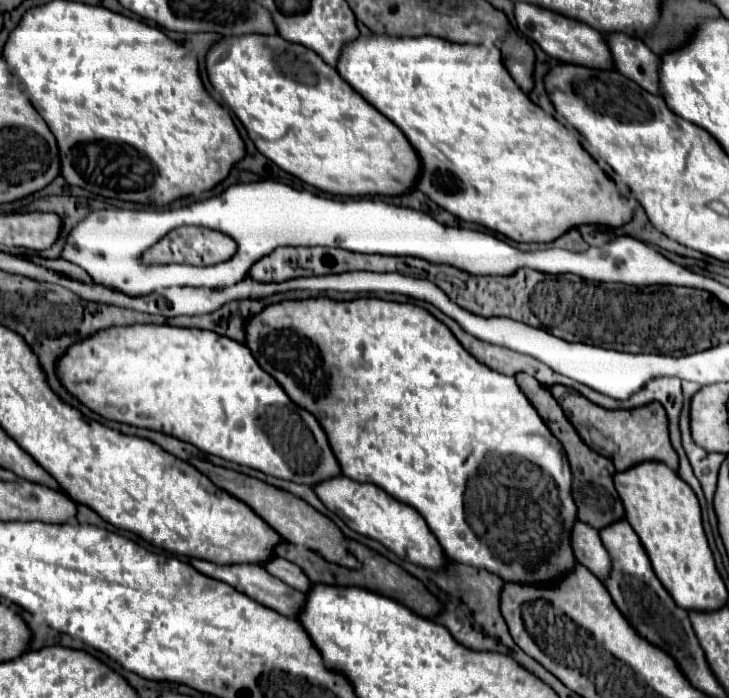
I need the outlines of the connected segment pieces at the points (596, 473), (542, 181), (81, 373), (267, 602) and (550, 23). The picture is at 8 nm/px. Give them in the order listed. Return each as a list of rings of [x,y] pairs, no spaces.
[[[517,373],[515,375],[515,381],[519,385],[519,389],[525,393],[525,397],[529,399],[529,403],[535,407],[535,411],[539,413],[539,417],[545,421],[545,425],[549,427],[549,431],[559,439],[559,443],[563,445],[565,449],[565,455],[569,459],[569,465],[571,465],[571,473],[573,473],[573,487],[571,487],[571,495],[573,495],[573,501],[577,505],[577,519],[595,527],[595,529],[603,529],[615,521],[619,521],[625,511],[623,511],[623,505],[621,505],[621,499],[613,487],[613,475],[615,475],[615,467],[613,463],[595,453],[593,449],[589,449],[581,437],[577,435],[577,431],[571,427],[571,423],[567,421],[563,409],[559,407],[559,403],[553,399],[553,395],[549,393],[549,389],[545,385],[541,385],[539,381],[535,381],[535,377],[527,375],[527,373]]]
[[[361,35],[357,41],[347,43],[343,47],[343,55],[339,59],[337,71],[351,87],[355,87],[367,101],[371,101],[373,107],[377,107],[387,119],[391,119],[407,135],[407,139],[411,141],[411,145],[415,147],[415,151],[421,157],[421,175],[417,181],[417,189],[423,191],[429,199],[433,199],[437,205],[441,205],[449,213],[461,217],[463,221],[479,223],[487,229],[503,233],[505,237],[509,237],[517,243],[551,243],[557,237],[561,237],[563,233],[567,233],[569,229],[575,229],[579,225],[593,223],[593,225],[605,225],[605,227],[619,227],[619,225],[625,225],[627,221],[631,221],[633,205],[629,203],[629,199],[625,199],[617,193],[613,179],[609,179],[605,169],[583,149],[579,139],[575,135],[571,135],[553,115],[545,113],[539,105],[535,105],[519,89],[519,85],[515,85],[515,81],[511,79],[509,71],[503,65],[499,49],[495,49],[493,45],[491,47],[487,47],[487,45],[459,45],[459,43],[443,41],[439,37],[415,37],[415,39],[401,37],[401,39],[395,39],[395,37],[383,37],[383,35],[373,35],[373,37]]]
[[[171,325],[115,327],[107,329],[107,333],[95,333],[95,337],[79,341],[79,345],[71,345],[67,357],[59,357],[57,369],[61,385],[103,419],[155,429],[179,437],[203,453],[303,485],[315,485],[341,475],[317,419],[287,397],[281,385],[257,365],[247,345],[213,331]]]
[[[191,559],[191,565],[195,569],[199,569],[199,573],[231,585],[233,589],[249,595],[251,599],[255,599],[257,603],[261,603],[269,609],[279,611],[285,617],[297,617],[303,609],[305,593],[299,593],[297,589],[291,589],[289,585],[283,585],[283,581],[279,581],[277,577],[271,577],[271,573],[267,573],[259,565],[215,565],[215,563],[209,563],[209,561],[199,561],[199,559]]]
[[[515,3],[515,19],[521,33],[533,39],[547,55],[573,65],[591,65],[595,69],[615,69],[611,65],[611,53],[607,53],[607,41],[603,41],[603,35],[591,29],[589,25],[563,17],[549,9],[529,5],[529,3]]]

